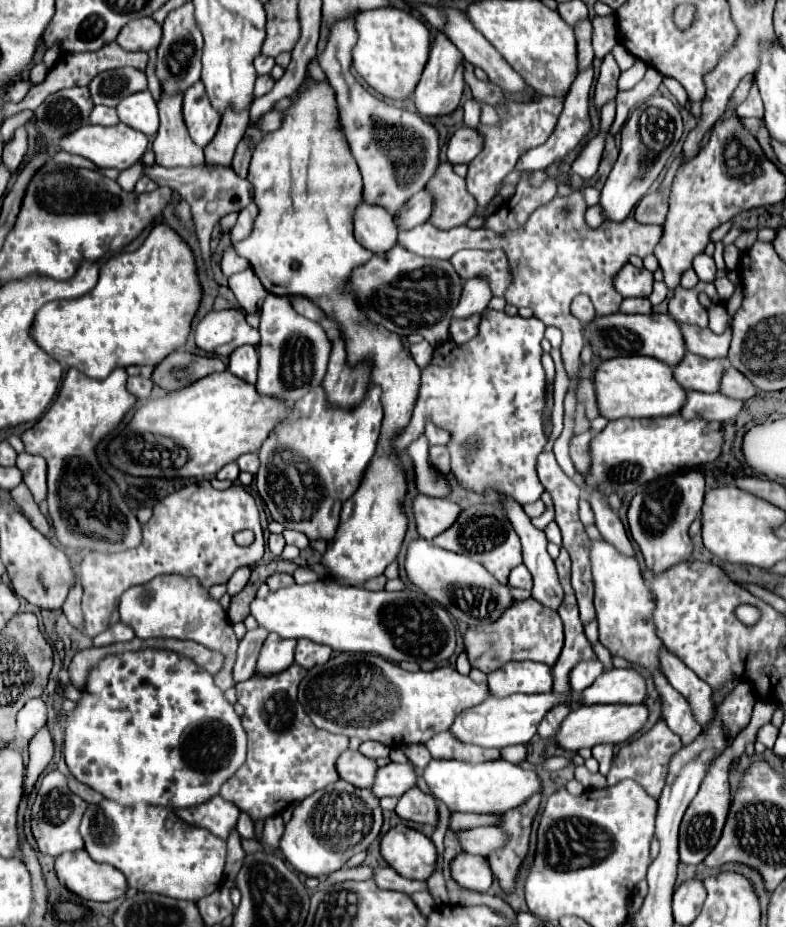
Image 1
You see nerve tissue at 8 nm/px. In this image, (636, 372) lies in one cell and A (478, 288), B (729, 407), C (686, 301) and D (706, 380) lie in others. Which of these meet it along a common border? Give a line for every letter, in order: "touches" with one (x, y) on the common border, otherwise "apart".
A: apart
B: touches (685, 402)
C: apart
D: touches (677, 380)

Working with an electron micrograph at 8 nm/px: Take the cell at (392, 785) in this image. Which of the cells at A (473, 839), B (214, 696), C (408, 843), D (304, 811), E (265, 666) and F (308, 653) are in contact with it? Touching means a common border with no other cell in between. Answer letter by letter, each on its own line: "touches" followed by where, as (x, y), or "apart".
A: apart
B: apart
C: apart
D: touches (374, 794)
E: apart
F: apart

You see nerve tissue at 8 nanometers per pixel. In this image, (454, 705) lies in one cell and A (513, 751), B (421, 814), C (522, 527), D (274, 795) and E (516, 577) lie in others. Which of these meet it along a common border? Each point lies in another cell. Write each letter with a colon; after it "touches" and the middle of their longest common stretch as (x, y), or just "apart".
A: apart
B: apart
C: apart
D: touches (308, 715)
E: apart

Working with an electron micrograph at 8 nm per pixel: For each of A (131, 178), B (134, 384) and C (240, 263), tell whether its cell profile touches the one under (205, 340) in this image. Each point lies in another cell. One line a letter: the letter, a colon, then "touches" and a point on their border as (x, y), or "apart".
A: apart
B: apart
C: apart

